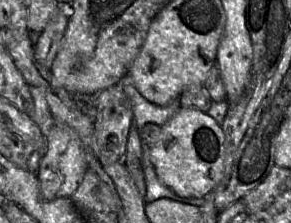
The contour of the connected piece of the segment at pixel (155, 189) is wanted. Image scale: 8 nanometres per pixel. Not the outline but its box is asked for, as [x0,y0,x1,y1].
[142,141,204,207]

